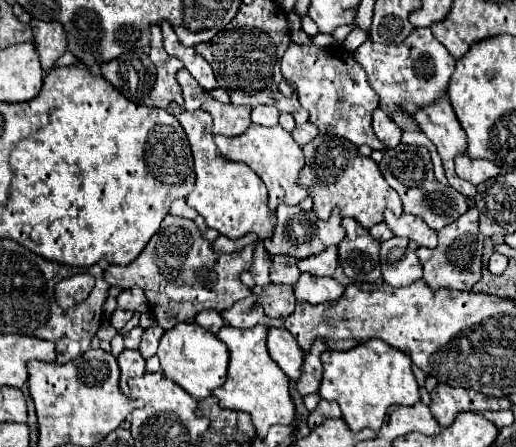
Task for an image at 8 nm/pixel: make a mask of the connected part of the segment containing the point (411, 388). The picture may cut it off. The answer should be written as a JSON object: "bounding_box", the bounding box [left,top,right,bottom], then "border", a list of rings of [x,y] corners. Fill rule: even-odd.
{"bounding_box":[319,339,419,431],"border":[[[371,339],[346,351],[329,349],[321,355],[321,361],[325,377],[321,381],[319,397],[339,403],[343,419],[351,431],[361,431],[365,427],[379,431],[389,405],[415,405],[419,401],[419,387],[411,373],[411,359],[379,339]]]}

